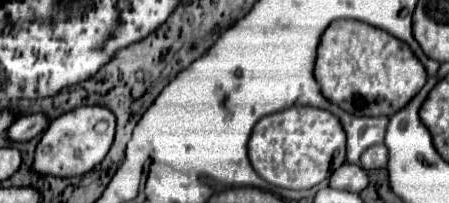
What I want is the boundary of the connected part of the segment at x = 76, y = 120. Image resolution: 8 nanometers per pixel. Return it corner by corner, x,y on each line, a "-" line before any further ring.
99,104
77,106
65,112
63,116
55,118
45,130
41,142
37,144
33,168
41,174
53,174
53,176
79,176
89,172
107,156
115,140
115,126
117,126
115,114

